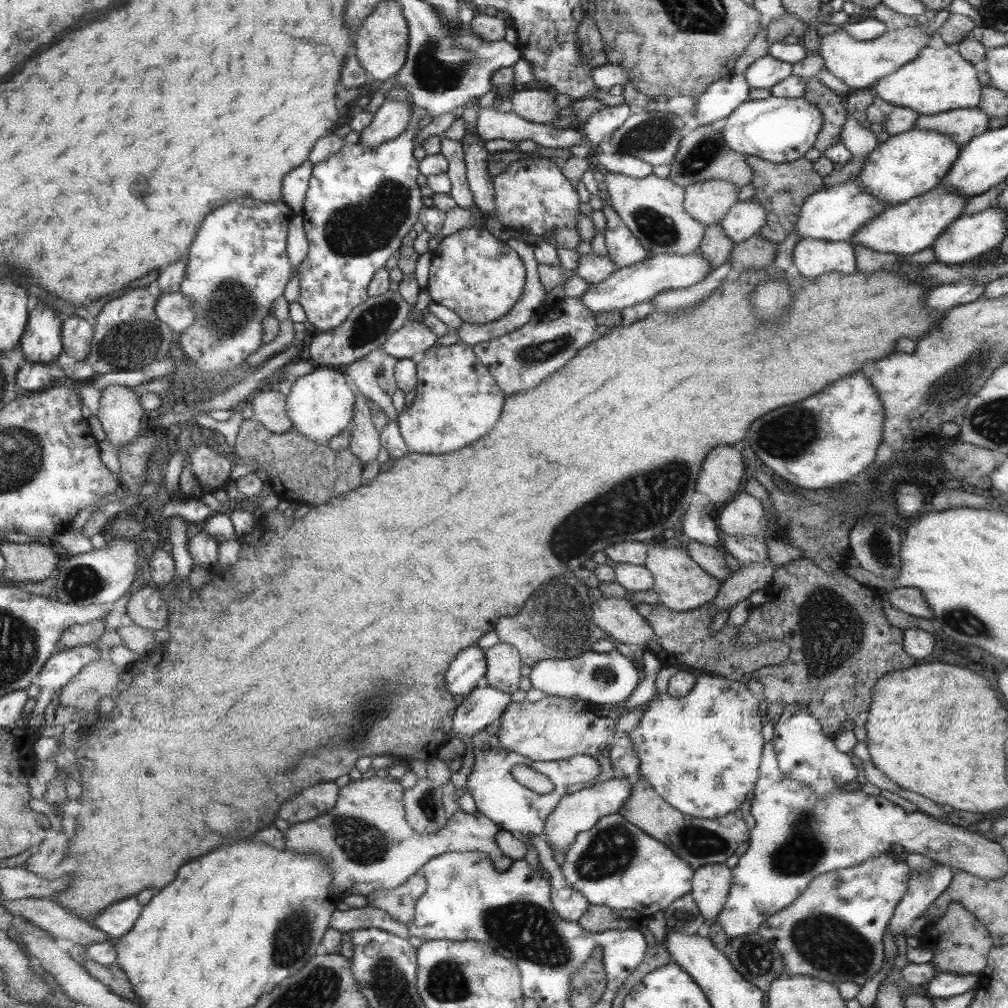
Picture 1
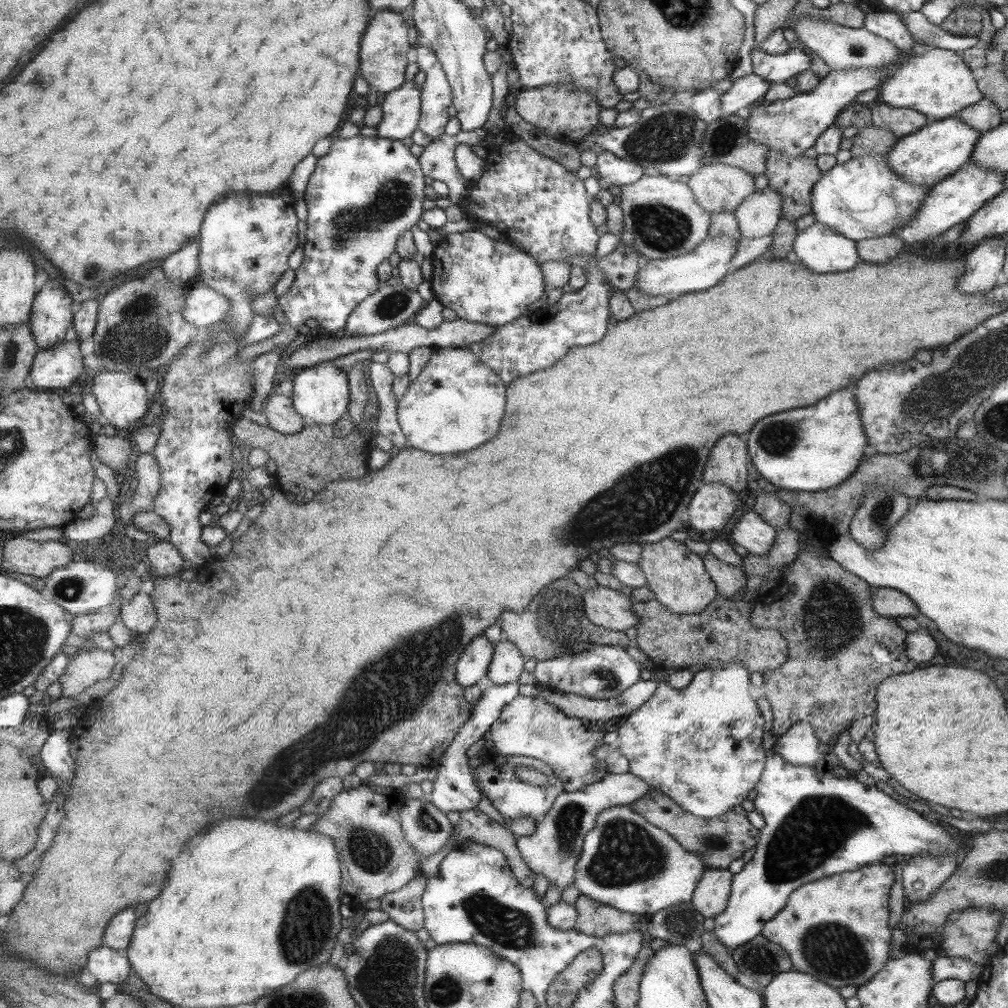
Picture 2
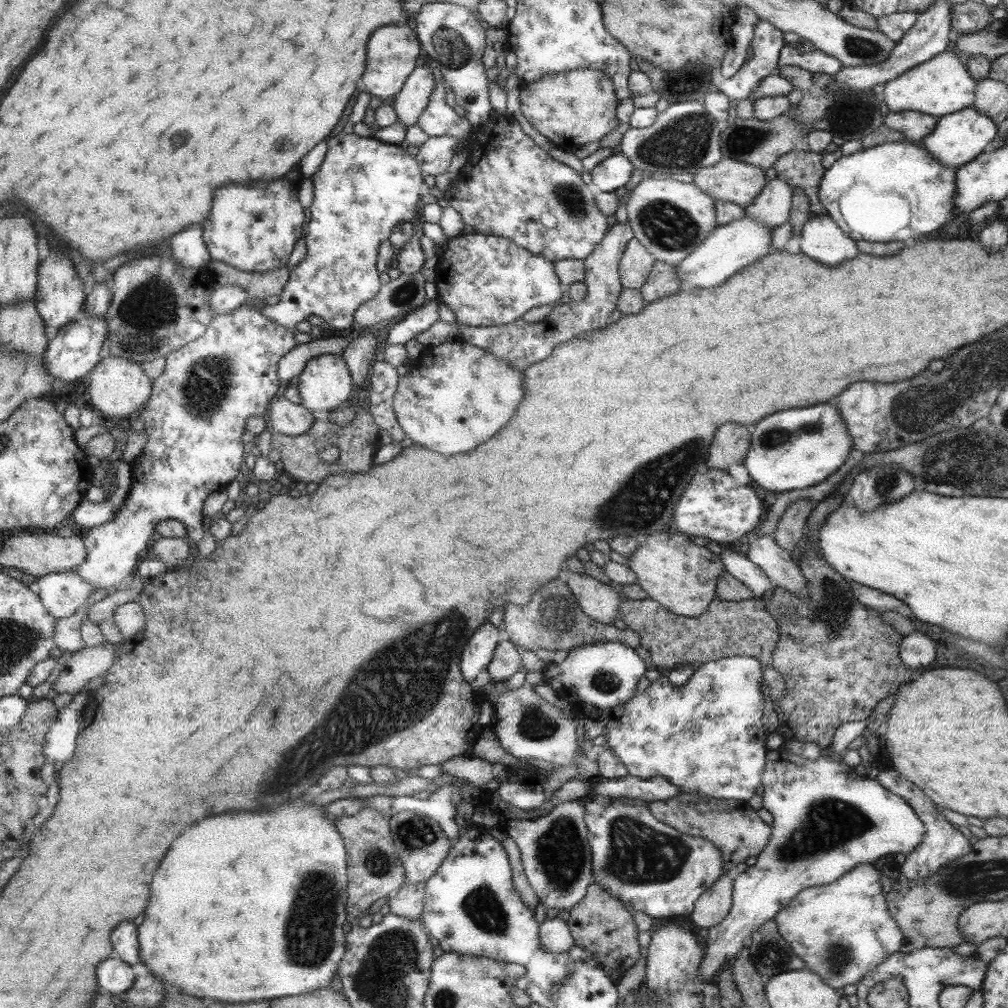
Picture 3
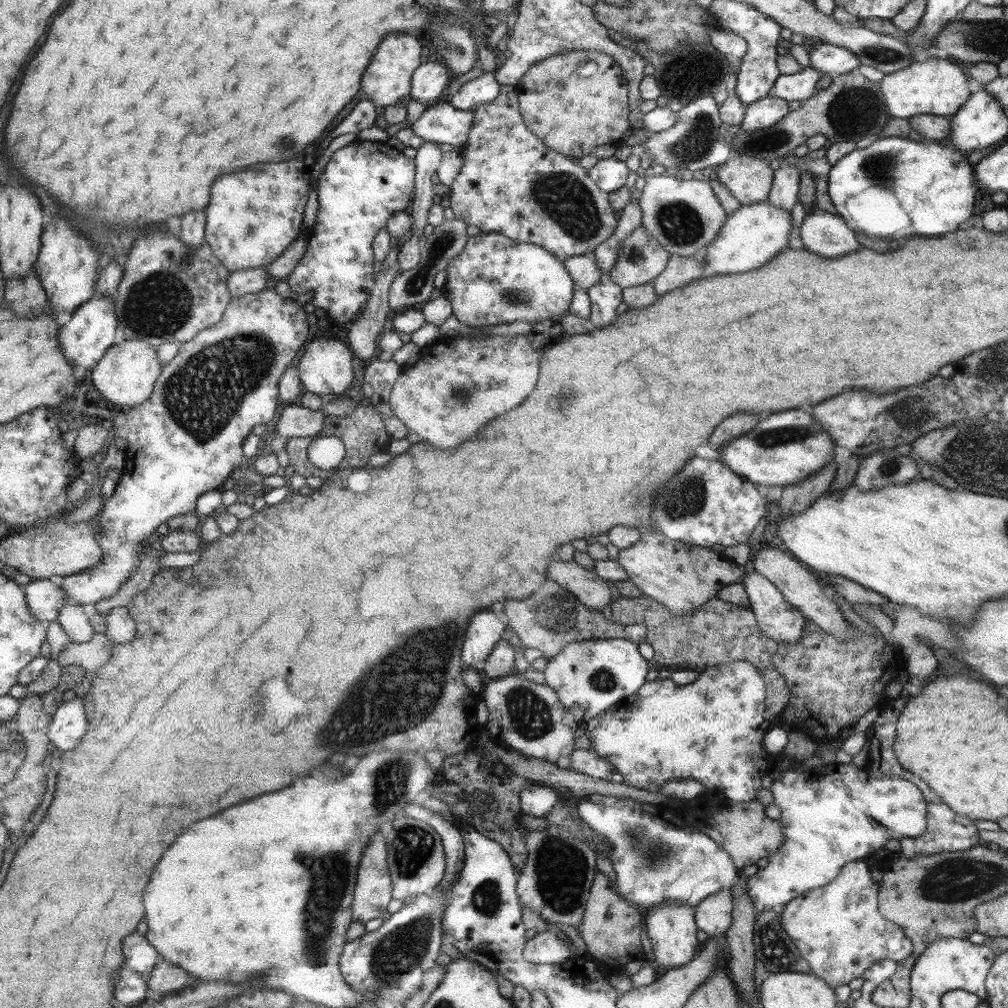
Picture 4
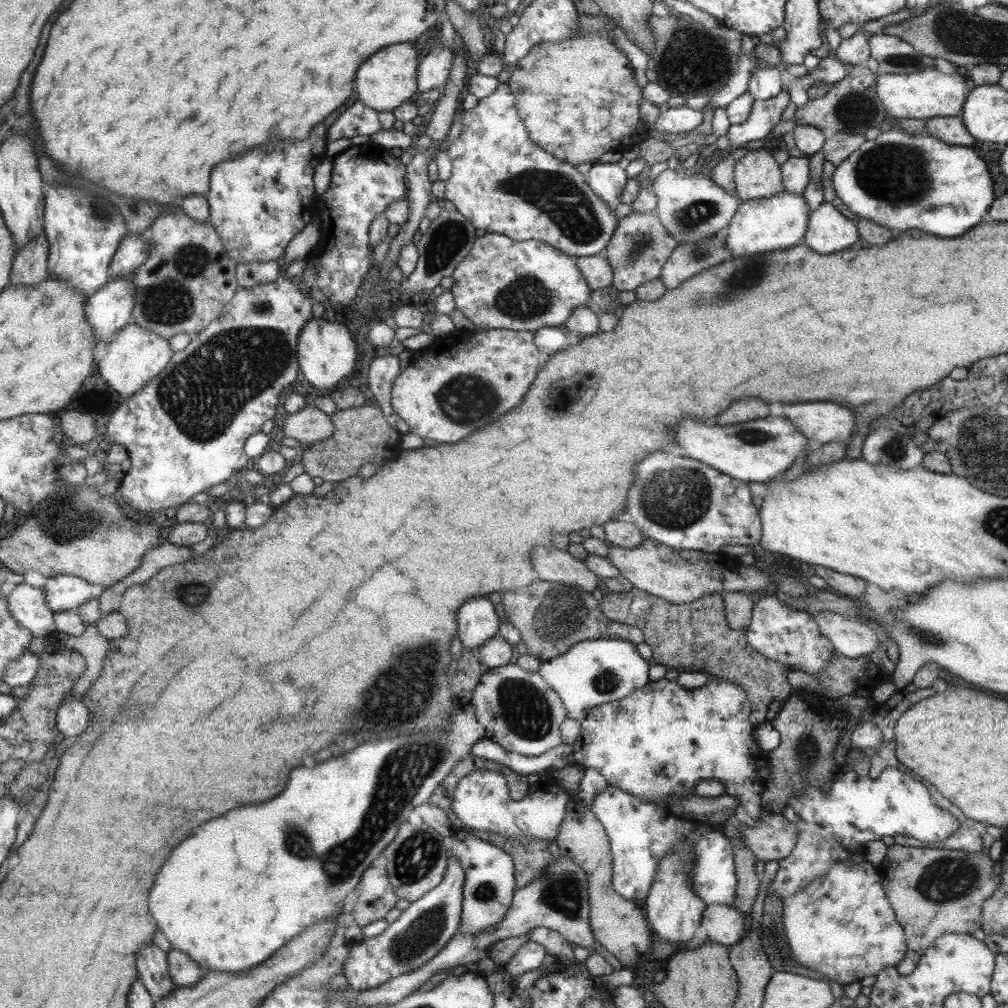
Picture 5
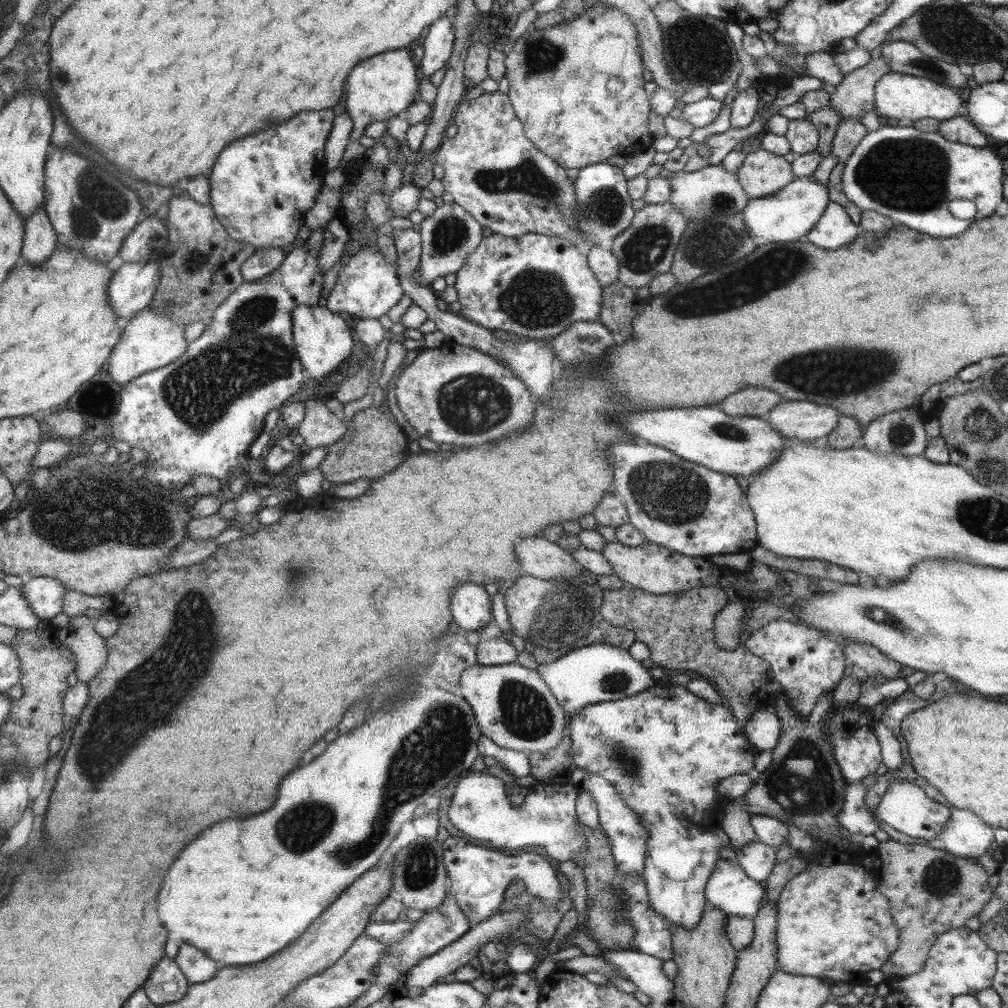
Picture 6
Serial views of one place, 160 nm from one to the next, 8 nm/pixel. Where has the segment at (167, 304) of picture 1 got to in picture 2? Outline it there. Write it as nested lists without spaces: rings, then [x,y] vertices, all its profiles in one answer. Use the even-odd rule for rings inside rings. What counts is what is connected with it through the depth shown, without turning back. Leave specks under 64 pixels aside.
[[[196,280],[192,289],[186,294],[183,316],[187,322],[202,330],[218,320],[221,323],[231,303],[224,294]]]

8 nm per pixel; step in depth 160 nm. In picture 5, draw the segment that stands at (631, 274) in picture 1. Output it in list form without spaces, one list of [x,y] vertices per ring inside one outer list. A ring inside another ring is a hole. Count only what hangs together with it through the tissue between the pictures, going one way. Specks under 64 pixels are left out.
[[[782,191],[765,199],[740,201],[736,214],[732,216],[731,222],[723,232],[724,244],[730,252],[730,258],[795,246],[804,238],[808,212],[803,194]]]

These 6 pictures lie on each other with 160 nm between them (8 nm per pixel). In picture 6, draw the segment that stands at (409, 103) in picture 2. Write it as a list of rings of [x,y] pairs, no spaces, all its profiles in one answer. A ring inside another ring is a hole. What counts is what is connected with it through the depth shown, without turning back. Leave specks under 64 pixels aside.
[[[442,16],[430,25],[420,43],[423,47],[423,58],[419,60],[422,77],[429,78],[433,72],[446,66],[445,63],[448,63],[452,55],[452,44],[455,40],[452,19]]]

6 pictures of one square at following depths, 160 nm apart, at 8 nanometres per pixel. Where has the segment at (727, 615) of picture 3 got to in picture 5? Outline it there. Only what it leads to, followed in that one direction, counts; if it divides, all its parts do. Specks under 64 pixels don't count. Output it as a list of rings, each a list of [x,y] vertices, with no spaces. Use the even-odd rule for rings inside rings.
[[[632,587],[627,592],[608,592],[603,596],[600,608],[609,620],[641,630],[647,646],[652,650],[650,659],[654,664],[671,668],[679,666],[683,672],[699,672],[745,689],[755,725],[770,723],[790,697],[792,686],[785,677],[789,671],[785,670],[783,663],[758,653],[746,640],[745,628],[733,629],[729,626],[719,593],[702,596],[687,604],[671,604]]]

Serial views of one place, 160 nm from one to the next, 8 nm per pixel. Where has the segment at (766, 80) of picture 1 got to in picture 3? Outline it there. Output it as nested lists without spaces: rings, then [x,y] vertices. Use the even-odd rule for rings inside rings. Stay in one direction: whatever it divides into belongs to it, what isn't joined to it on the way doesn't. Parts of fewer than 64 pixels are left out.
[[[786,44],[785,48],[781,48],[781,60],[777,60],[775,72],[782,66],[796,66],[810,74],[823,72],[823,74],[829,74],[831,77],[842,67],[835,59],[827,57],[825,53],[812,47],[793,50],[791,46]]]

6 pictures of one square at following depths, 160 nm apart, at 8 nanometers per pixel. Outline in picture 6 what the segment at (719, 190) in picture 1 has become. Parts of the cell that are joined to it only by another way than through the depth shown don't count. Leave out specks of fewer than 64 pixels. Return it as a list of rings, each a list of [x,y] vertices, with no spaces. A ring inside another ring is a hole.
[[[759,148],[745,155],[735,175],[748,199],[772,195],[795,179],[790,162]]]

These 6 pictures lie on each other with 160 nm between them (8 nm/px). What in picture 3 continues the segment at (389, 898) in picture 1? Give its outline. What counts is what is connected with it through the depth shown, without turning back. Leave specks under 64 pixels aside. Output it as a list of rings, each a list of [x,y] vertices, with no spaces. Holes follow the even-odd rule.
[[[424,882],[403,886],[387,902],[389,913],[409,920],[419,918],[424,904]]]

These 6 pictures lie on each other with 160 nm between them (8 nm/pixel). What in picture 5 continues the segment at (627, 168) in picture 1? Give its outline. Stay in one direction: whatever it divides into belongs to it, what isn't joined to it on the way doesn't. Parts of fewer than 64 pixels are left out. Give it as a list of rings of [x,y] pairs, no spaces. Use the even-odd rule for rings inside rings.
[[[595,162],[591,165],[586,176],[593,194],[599,200],[605,201],[611,209],[617,204],[615,200],[621,196],[628,180],[622,162],[603,164]]]

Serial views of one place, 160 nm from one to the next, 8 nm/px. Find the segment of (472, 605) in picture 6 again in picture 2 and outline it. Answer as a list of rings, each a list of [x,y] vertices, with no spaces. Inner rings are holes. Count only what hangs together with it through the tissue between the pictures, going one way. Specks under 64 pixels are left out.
[[[476,636],[467,647],[463,648],[456,662],[457,684],[473,686],[479,678],[487,676],[488,664],[492,662],[492,646],[485,636]]]

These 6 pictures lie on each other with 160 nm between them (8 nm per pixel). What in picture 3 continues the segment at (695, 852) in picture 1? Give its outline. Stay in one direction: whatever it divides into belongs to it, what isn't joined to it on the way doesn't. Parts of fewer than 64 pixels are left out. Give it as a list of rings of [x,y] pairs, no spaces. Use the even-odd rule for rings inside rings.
[[[677,793],[662,801],[647,804],[649,812],[663,824],[677,829],[677,832],[703,838],[714,844],[720,851],[724,870],[743,863],[748,856],[757,856],[768,842],[772,828],[765,824],[746,801],[735,799],[710,798],[699,794]]]

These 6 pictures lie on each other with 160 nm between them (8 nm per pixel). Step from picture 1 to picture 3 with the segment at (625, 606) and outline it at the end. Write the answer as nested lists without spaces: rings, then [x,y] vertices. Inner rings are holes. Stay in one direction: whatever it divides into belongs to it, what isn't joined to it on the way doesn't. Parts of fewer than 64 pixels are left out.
[[[563,570],[561,577],[589,618],[601,624],[611,625],[618,616],[621,600],[619,594],[608,583],[566,570]]]

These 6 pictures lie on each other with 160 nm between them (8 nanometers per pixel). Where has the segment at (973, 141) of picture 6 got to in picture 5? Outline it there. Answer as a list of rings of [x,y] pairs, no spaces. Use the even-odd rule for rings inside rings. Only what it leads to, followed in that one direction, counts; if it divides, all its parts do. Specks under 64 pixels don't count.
[[[933,117],[925,120],[925,134],[945,141],[945,144],[971,146],[974,138],[963,126],[960,117]]]

